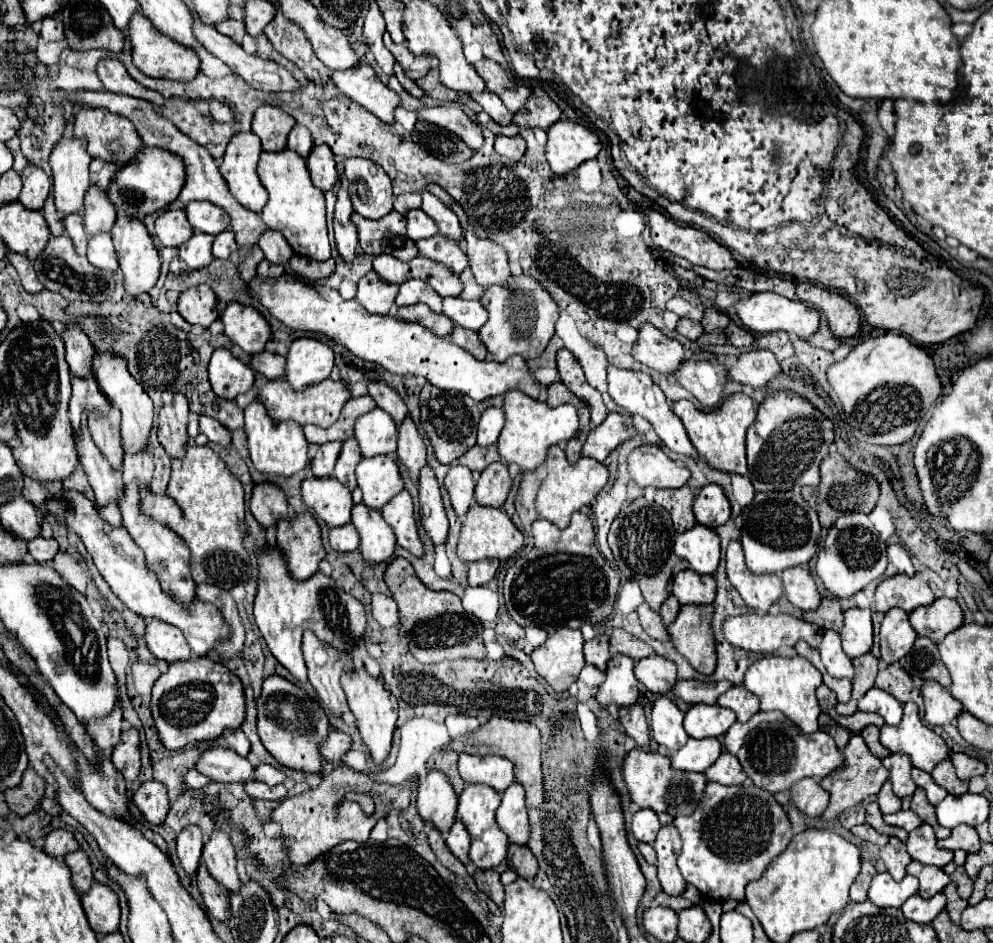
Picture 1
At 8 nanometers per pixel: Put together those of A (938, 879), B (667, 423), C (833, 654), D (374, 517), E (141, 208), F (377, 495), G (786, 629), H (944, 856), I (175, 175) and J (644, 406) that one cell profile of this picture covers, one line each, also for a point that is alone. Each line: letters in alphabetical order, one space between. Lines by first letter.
A
B J
C
D
E I
F
G
H

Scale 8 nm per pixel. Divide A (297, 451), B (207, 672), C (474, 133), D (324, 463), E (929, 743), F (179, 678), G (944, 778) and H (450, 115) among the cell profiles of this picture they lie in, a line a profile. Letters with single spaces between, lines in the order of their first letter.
A
B F
C H
D
E
G

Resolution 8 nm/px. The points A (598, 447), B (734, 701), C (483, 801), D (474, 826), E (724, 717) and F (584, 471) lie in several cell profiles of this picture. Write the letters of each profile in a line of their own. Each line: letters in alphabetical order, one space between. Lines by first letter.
A
B
C D
E
F

